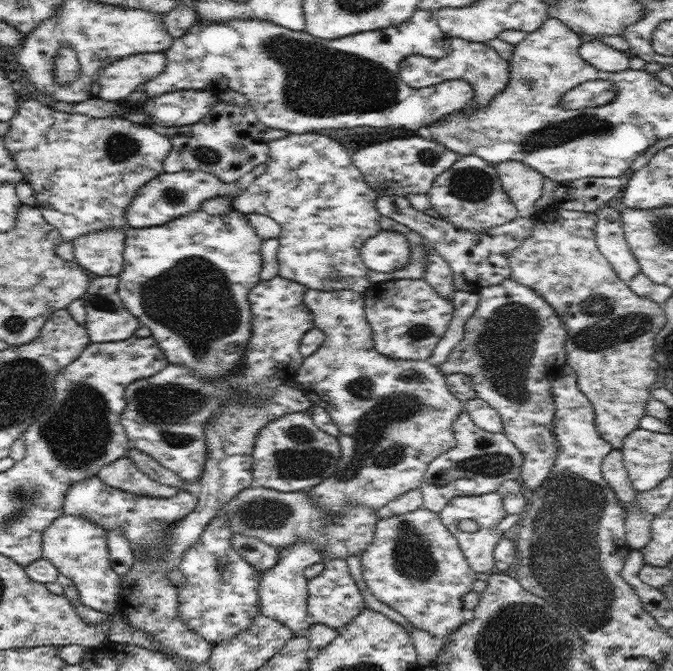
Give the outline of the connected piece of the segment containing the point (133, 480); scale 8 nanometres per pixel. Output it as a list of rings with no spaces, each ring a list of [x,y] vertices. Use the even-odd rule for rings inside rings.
[[[127,456],[118,458],[110,466],[104,466],[97,476],[101,483],[130,492],[132,495],[172,498],[179,492],[174,486],[159,484],[145,476]]]

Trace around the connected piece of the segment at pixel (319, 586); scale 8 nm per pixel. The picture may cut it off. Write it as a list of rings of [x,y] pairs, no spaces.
[[[334,559],[324,565],[324,570],[307,582],[307,613],[312,622],[325,624],[335,631],[342,630],[361,610],[366,603],[360,590],[357,589],[356,580],[352,578],[347,561]]]

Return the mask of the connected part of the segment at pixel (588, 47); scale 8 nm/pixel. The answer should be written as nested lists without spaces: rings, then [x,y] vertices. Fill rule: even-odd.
[[[598,40],[583,42],[580,46],[582,58],[604,72],[620,72],[629,68],[629,59],[623,52],[610,48]]]

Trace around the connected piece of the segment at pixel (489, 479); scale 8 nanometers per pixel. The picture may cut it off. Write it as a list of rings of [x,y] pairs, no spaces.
[[[465,409],[453,422],[453,429],[457,445],[451,451],[437,456],[428,466],[419,487],[423,495],[423,507],[438,514],[454,497],[497,492],[504,482],[519,478],[523,464],[522,454],[503,432],[488,433],[476,426]]]

